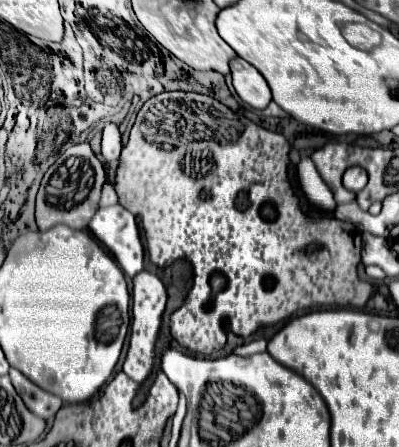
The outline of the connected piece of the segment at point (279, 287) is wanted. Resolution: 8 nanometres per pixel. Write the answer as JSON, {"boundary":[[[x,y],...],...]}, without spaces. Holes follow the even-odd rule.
{"boundary":[[[166,91],[166,93],[154,95],[152,99],[148,99],[142,105],[142,109],[138,111],[134,127],[130,131],[128,145],[122,149],[120,163],[118,163],[116,173],[114,173],[114,189],[118,193],[120,205],[126,207],[132,215],[140,217],[142,229],[144,229],[144,235],[146,235],[148,256],[156,267],[166,267],[176,259],[188,259],[194,267],[194,285],[190,289],[190,295],[184,301],[184,305],[170,315],[170,333],[172,333],[172,337],[192,353],[208,357],[214,351],[224,347],[224,343],[228,339],[228,333],[234,333],[234,335],[240,335],[240,337],[250,337],[260,327],[276,325],[278,321],[284,321],[284,319],[292,317],[300,309],[320,309],[320,307],[332,307],[332,305],[334,307],[360,309],[360,307],[366,305],[366,301],[372,295],[372,285],[358,281],[358,275],[356,275],[356,265],[360,263],[360,251],[362,251],[360,231],[348,221],[340,221],[340,219],[330,217],[330,215],[310,217],[300,209],[300,199],[294,193],[294,189],[290,185],[290,177],[288,177],[288,165],[290,165],[288,153],[290,153],[290,145],[286,147],[284,135],[272,133],[272,131],[252,123],[244,115],[228,109],[226,105],[222,105],[220,101],[216,101],[214,97],[208,97],[208,95],[184,93],[184,91]],[[214,279],[218,279],[216,299],[212,301],[212,307],[208,309]]]}

